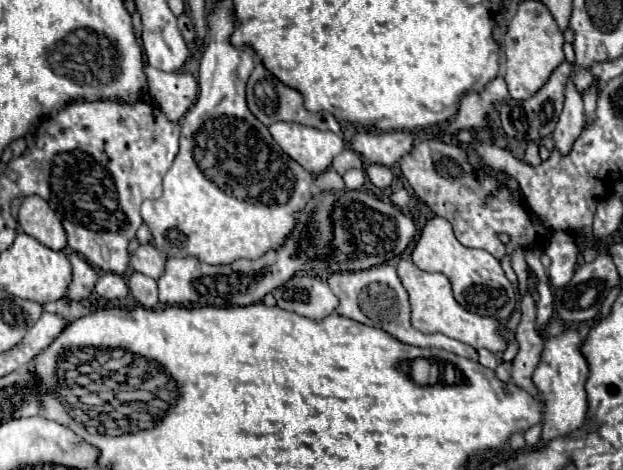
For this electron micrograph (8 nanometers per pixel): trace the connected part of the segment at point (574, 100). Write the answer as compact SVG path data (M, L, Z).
M575 72L571 74L571 78L565 84L565 104L563 104L563 112L559 116L559 122L555 126L553 142L559 148L561 154L567 154L571 150L573 140L579 136L583 124L585 124L585 114L583 114L583 100L579 90L575 88L573 82Z

